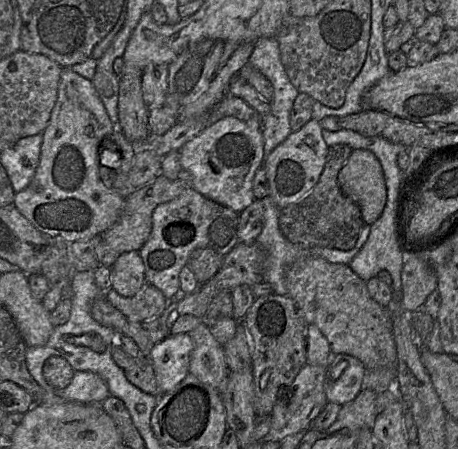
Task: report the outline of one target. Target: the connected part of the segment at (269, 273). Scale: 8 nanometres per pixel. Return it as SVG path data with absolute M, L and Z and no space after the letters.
M268 196L260 200L263 205L263 229L260 235L257 237L255 243L260 246L264 253L264 265L262 270L262 282L266 282L270 284L273 289L273 293L279 296L288 296L287 288L285 285L285 271L287 267L294 263L295 261L306 258L306 257L320 257L327 260L330 263L344 264L349 265L352 259L356 256L356 254L361 250L361 248L366 243L369 235L370 235L370 226L364 225L360 231L358 240L353 249L349 251L341 251L338 249L331 248L307 248L302 247L297 244L293 244L288 241L280 231L278 218L280 209L275 205L273 200Z

